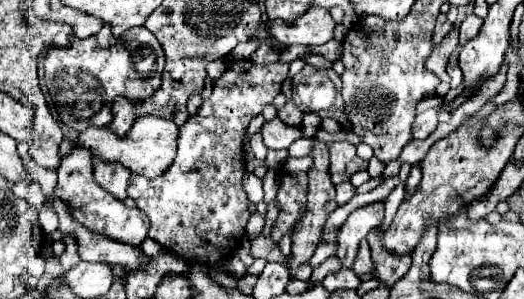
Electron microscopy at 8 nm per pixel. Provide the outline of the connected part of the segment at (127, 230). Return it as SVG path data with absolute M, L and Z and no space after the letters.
M74 149L70 157L62 159L62 165L58 169L58 185L54 193L58 193L58 197L70 207L76 221L86 225L88 229L106 233L106 237L114 237L130 245L142 245L142 241L146 239L146 233L150 229L146 213L142 213L140 209L128 209L124 203L110 199L110 195L102 187L98 187L92 175L90 153L86 153L86 149Z

